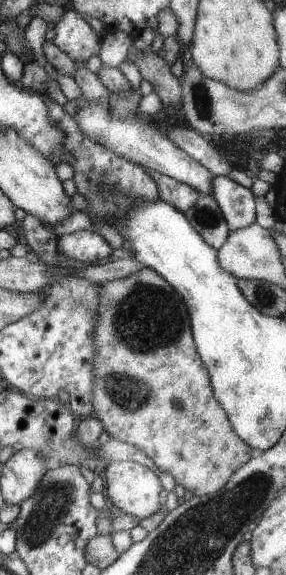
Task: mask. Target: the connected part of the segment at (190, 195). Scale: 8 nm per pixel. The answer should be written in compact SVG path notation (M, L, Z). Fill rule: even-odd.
M138 165L141 166L150 177L155 179L159 189L159 199L168 202L180 211L188 211L190 206L193 206L201 196L201 193L192 186L179 182L177 179L164 175L150 167Z

